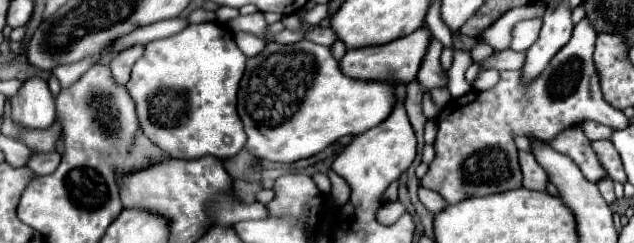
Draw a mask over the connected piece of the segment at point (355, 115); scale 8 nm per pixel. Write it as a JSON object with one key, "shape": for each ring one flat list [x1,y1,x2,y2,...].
{"shape":[[306,39,294,45,268,43,262,53,246,61,246,71,238,91,238,115,248,135,246,149,258,159,270,159,280,163,294,163,298,159,312,157,344,135,358,135,368,131,370,127,382,123,388,117,394,103,394,85,390,85,388,81,346,77,340,71,340,61,332,57,330,47]]}

